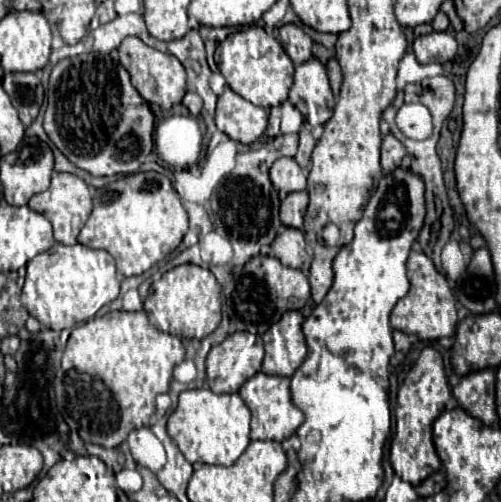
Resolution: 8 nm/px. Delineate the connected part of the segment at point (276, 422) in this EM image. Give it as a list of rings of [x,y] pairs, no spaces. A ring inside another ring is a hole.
[[[258,372],[240,388],[238,394],[252,412],[252,432],[250,432],[252,440],[282,442],[290,438],[296,432],[296,428],[304,422],[304,414],[292,404],[290,378],[286,376],[268,376],[264,372]]]

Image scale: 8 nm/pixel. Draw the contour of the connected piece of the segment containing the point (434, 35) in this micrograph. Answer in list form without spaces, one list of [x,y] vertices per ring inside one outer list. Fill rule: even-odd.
[[[430,32],[414,40],[414,56],[420,64],[444,64],[456,54],[456,40],[448,32]]]

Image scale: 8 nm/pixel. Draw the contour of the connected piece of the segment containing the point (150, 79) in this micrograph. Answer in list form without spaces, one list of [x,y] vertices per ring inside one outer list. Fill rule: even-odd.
[[[136,36],[124,38],[124,42],[118,48],[118,54],[120,54],[120,64],[128,70],[134,88],[140,92],[140,96],[148,104],[156,104],[162,110],[170,110],[174,104],[178,104],[184,98],[184,94],[186,94],[186,70],[176,56],[154,50],[154,48],[146,46]]]

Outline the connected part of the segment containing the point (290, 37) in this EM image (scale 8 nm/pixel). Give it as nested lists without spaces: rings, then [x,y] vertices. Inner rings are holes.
[[[296,24],[280,26],[280,42],[294,64],[302,64],[312,58],[312,38]]]

